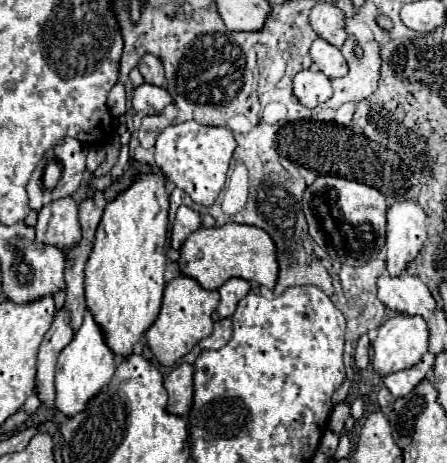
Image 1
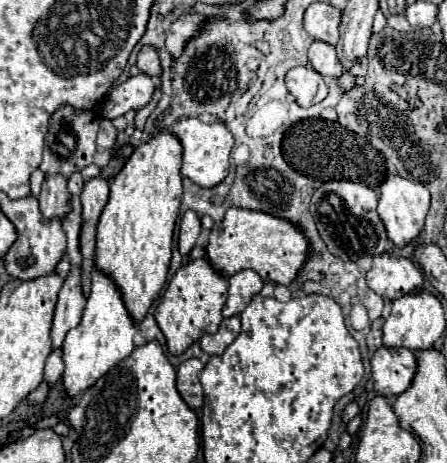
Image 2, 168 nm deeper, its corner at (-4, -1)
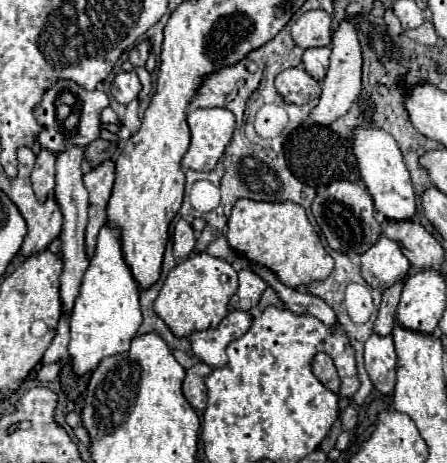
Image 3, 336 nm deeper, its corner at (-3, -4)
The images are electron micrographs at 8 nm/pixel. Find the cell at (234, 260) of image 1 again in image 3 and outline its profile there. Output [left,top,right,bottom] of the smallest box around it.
[226,198,334,288]

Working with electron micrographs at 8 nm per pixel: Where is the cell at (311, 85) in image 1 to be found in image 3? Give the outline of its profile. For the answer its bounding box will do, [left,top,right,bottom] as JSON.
[276,66,320,104]

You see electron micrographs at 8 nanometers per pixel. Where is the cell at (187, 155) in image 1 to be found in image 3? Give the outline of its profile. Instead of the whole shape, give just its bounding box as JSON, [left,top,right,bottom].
[182,108,234,172]

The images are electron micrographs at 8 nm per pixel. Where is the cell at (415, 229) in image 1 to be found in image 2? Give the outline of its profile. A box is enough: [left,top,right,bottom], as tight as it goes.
[377,171,429,247]

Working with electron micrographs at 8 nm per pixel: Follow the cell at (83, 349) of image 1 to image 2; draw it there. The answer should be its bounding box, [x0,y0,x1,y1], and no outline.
[63,269,137,397]

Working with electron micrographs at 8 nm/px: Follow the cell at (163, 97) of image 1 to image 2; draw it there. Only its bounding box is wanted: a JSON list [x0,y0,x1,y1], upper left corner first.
[103,73,155,119]

